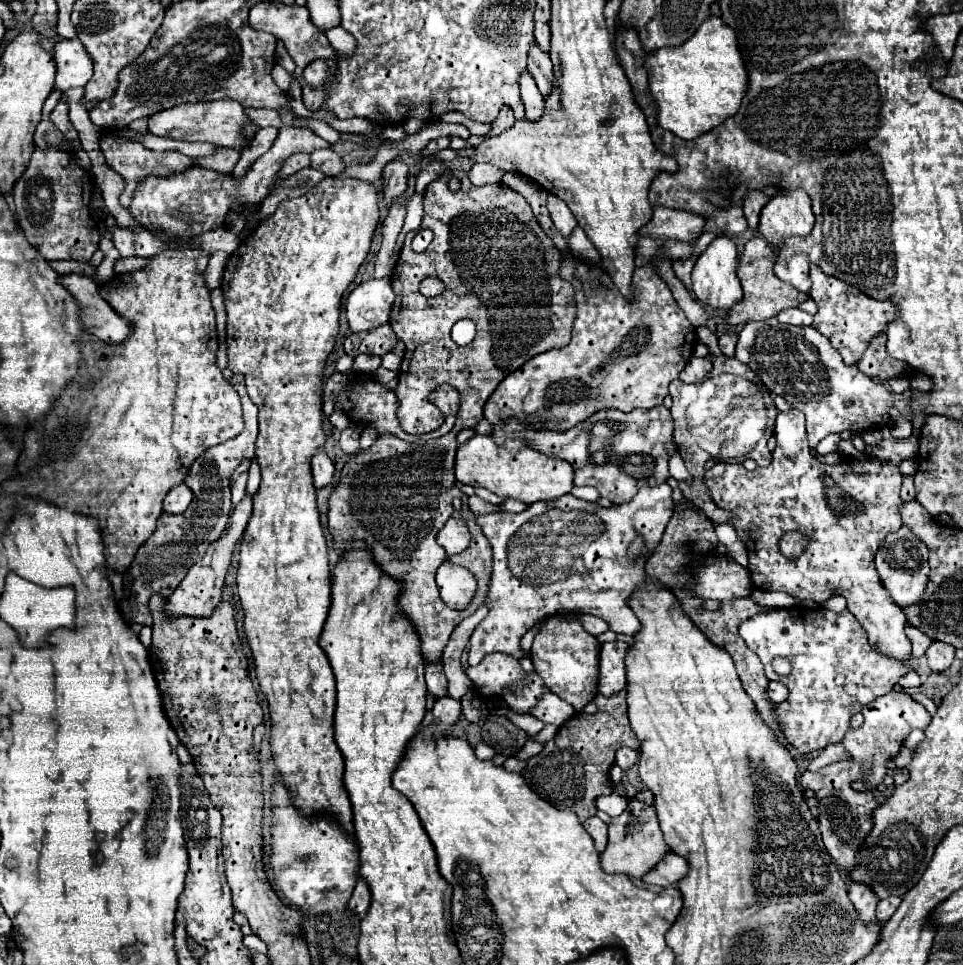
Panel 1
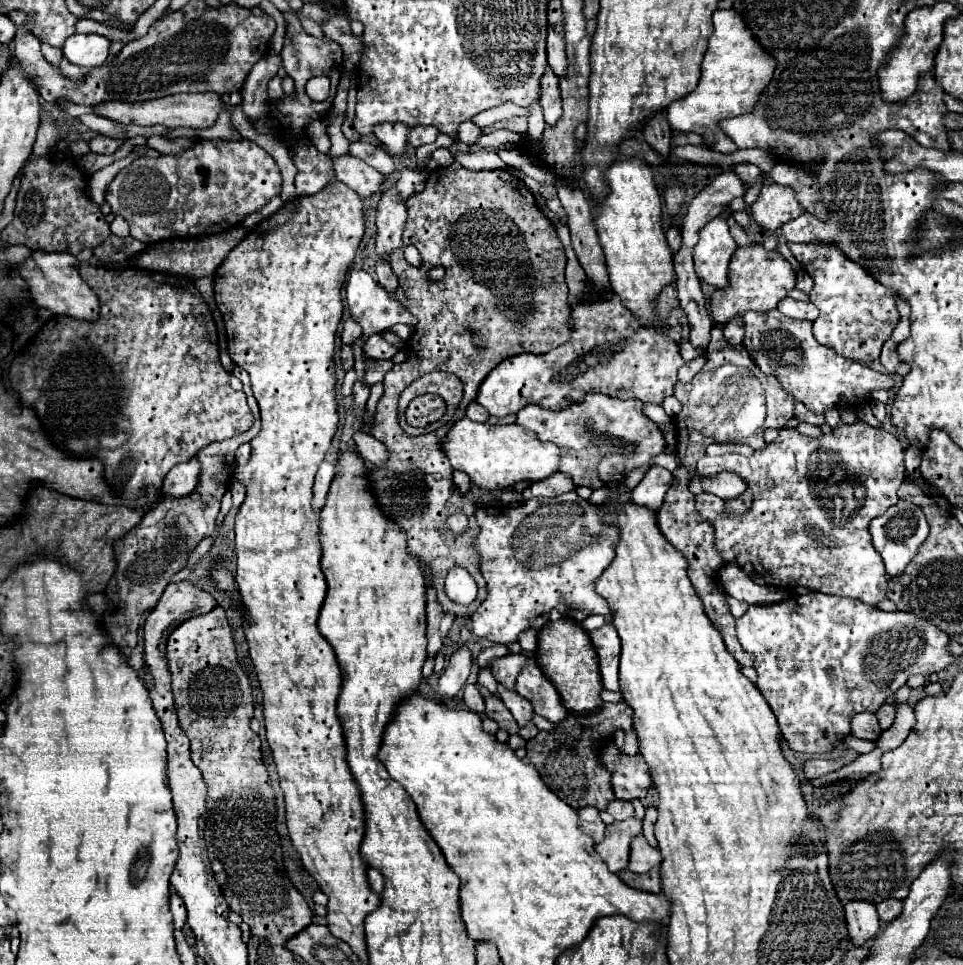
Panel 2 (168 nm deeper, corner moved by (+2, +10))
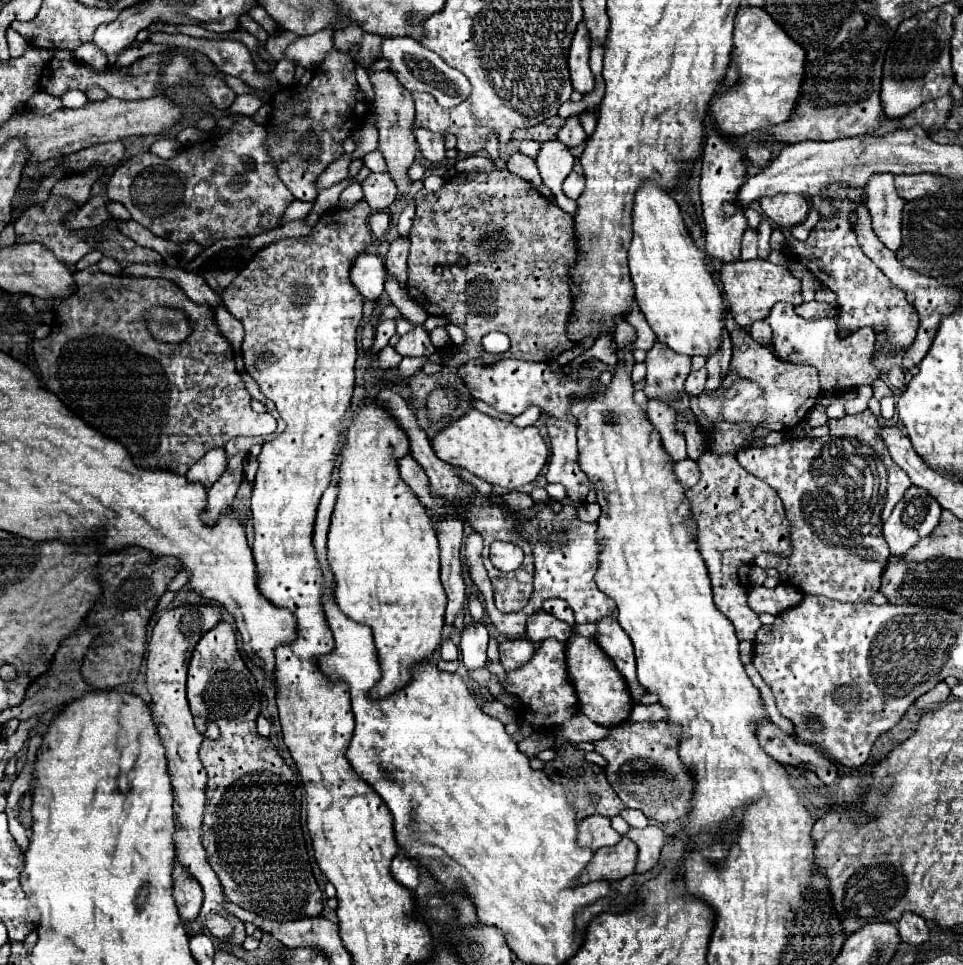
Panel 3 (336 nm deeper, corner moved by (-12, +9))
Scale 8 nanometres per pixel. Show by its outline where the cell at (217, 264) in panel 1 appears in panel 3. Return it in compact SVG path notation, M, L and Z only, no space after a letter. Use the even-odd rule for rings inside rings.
M219 307L215 311L215 321L219 325L219 331L231 341L233 352L241 353L241 345L244 338L244 328L241 325L241 321L237 321L225 307Z

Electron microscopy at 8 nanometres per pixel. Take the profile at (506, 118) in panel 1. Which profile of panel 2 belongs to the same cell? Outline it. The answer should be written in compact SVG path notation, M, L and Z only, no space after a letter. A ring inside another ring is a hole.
M509 118L505 122L499 122L499 124L493 124L489 130L497 130L497 128L505 128L505 130L511 130L511 132L525 132L527 130L527 118Z

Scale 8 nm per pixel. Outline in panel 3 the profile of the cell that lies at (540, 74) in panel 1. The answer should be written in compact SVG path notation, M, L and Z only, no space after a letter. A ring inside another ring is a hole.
M569 117L569 119L565 121L565 125L559 129L557 139L559 139L563 145L567 145L567 147L577 147L577 145L581 145L581 143L587 139L587 135L585 135L579 119L577 119L577 117Z

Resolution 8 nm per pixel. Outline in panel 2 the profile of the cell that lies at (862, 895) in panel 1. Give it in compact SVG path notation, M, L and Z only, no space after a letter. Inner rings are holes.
M851 900L845 904L845 920L853 946L861 946L865 940L873 938L881 926L875 904L863 900Z

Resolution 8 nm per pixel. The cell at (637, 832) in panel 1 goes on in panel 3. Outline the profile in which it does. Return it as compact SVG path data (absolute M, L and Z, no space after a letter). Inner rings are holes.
M623 837L615 847L599 849L587 869L583 869L583 873L575 881L575 885L585 885L593 881L619 881L635 871L635 859L637 845Z

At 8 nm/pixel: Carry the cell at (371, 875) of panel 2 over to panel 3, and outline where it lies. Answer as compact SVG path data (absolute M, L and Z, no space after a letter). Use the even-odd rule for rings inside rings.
M403 851L393 859L391 873L401 885L407 885L409 889L417 889L417 885L419 885L419 869Z

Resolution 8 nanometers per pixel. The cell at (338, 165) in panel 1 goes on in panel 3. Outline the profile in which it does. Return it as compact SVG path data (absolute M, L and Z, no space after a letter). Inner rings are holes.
M371 173L363 181L363 193L371 211L385 211L397 197L397 185L389 173Z

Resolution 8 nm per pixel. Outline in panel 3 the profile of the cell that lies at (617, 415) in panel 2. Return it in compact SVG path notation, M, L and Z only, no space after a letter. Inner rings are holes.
M547 417L547 431L551 437L551 461L547 481L561 483L571 501L585 501L593 485L577 463L577 427L567 419Z

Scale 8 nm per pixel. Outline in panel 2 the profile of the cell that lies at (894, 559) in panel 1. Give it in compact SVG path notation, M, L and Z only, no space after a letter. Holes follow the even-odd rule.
M899 500L899 504L889 508L889 512L873 518L869 524L869 530L873 536L873 546L881 554L889 578L899 576L905 570L905 566L913 560L913 556L917 556L919 546L927 540L927 534L929 534L929 526L921 508L905 500Z

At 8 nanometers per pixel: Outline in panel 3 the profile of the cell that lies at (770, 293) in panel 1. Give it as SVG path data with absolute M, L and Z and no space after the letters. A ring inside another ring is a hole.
M763 259L725 263L721 269L721 283L725 289L725 297L727 297L731 315L739 323L739 327L743 327L743 329L747 329L757 319L765 319L769 315L771 307L779 301L785 301L791 305L803 303L801 281L795 279L781 265L773 265L771 261L763 261Z

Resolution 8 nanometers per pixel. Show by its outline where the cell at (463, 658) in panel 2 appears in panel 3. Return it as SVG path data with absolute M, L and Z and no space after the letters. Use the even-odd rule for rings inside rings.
M471 621L463 631L461 631L461 661L465 663L467 669L477 669L485 667L487 661L487 627L481 621Z

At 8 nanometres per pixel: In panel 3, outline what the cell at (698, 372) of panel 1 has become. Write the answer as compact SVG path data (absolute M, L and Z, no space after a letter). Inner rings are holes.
M699 369L695 373L689 373L683 389L685 389L685 393L689 397L697 397L697 395L701 395L701 391L705 387L705 381L707 381L707 371L705 369Z

